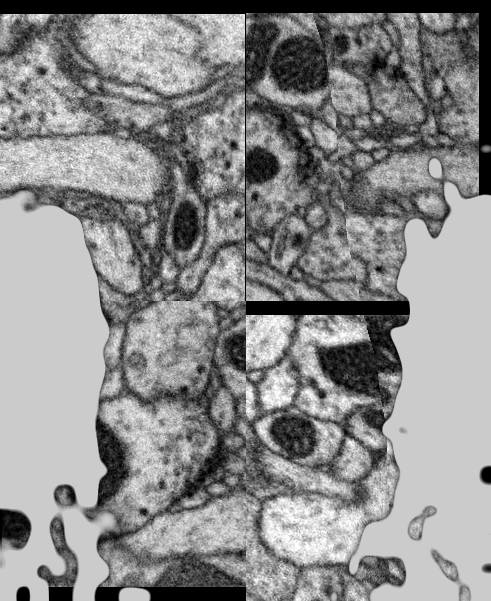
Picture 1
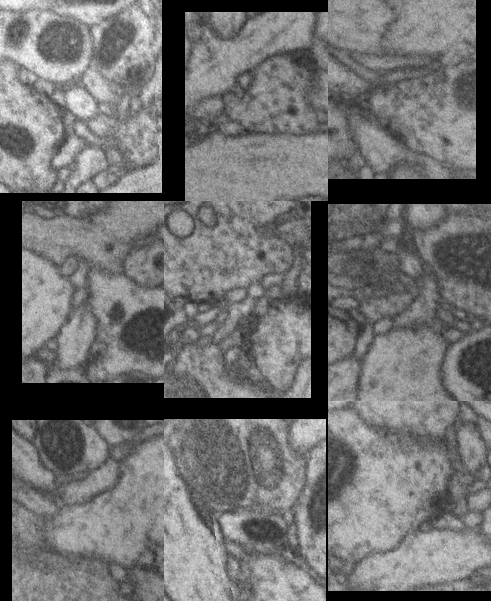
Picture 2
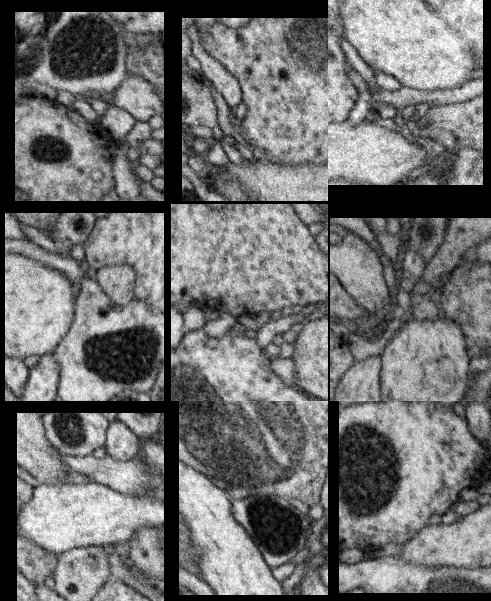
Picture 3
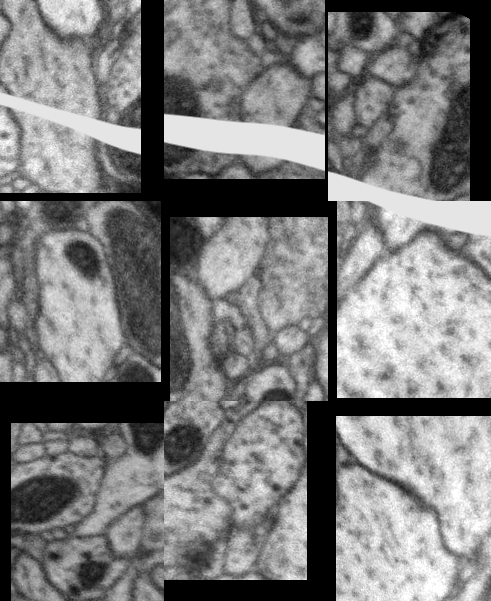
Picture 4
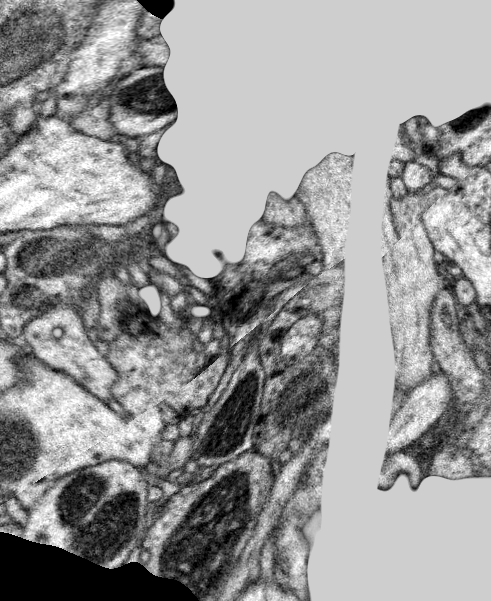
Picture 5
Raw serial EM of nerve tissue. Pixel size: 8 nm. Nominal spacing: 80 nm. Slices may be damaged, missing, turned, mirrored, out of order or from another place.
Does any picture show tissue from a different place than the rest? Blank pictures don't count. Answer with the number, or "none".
4

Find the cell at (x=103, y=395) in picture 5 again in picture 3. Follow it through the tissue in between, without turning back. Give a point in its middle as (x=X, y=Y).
(x=358, y=400)

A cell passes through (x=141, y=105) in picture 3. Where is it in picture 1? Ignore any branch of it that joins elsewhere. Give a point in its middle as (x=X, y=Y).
(x=348, y=93)

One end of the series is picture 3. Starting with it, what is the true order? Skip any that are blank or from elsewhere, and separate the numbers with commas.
3, 1, 2, 5

